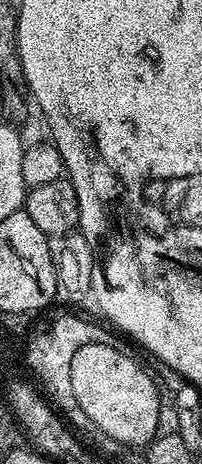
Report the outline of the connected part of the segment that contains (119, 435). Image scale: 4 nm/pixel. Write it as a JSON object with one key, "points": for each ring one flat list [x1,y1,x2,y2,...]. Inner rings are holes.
{"points":[[102,340,89,343,78,349,71,360,69,375,73,394,90,424,96,425,109,440,119,445,147,447,161,429,159,389,154,379,129,354,103,344]]}

